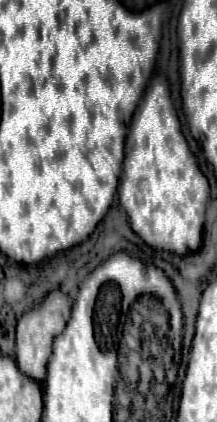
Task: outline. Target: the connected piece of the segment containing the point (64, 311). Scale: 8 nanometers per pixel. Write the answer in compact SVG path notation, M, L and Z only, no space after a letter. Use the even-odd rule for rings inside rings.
M50 291L46 295L46 299L36 305L34 309L26 311L20 321L18 321L18 327L16 327L16 361L18 361L18 367L22 373L26 373L28 377L36 379L36 381L42 381L44 375L46 375L46 363L48 363L48 357L52 353L52 343L54 343L54 337L60 335L60 331L64 331L66 323L68 323L68 315L70 315L70 299L58 299L58 297L66 297L62 291Z

